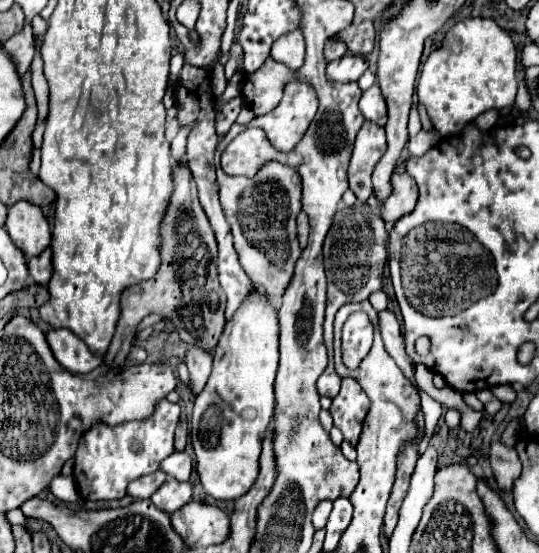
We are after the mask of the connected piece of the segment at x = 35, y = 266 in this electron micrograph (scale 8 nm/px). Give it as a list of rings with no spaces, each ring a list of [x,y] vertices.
[[[46,248],[42,254],[30,258],[28,270],[30,270],[30,278],[36,284],[42,284],[42,286],[48,284],[52,272],[54,272],[54,268],[52,268],[52,248]]]

